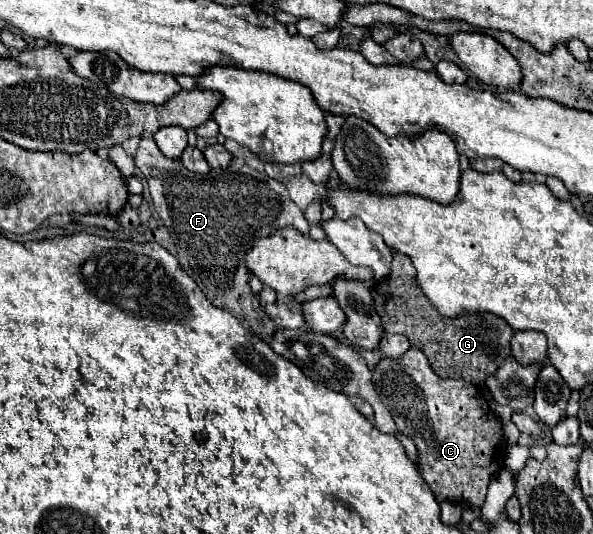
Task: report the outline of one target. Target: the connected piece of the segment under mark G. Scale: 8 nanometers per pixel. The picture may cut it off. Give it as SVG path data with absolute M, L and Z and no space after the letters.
M394 254L392 274L384 282L378 282L372 294L384 330L406 336L412 346L428 356L432 370L440 378L464 378L482 386L484 380L510 356L510 338L514 330L500 316L488 312L462 314L456 318L440 316L436 308L432 308L432 302L424 298L416 280L416 268L406 254Z

